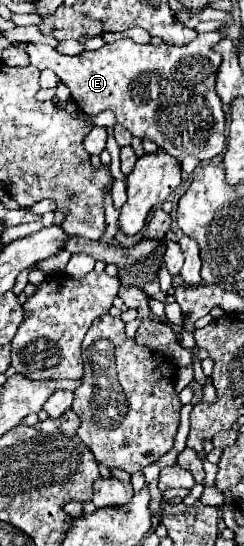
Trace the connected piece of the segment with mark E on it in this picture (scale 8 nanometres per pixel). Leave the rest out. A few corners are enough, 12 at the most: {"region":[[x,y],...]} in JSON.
{"region":[[222,35],[24,51],[86,117],[178,161],[224,151]]}

